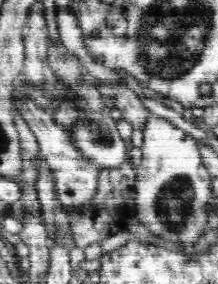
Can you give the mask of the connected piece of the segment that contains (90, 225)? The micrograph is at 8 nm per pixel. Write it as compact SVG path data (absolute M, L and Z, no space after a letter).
M131 162L120 164L118 168L101 170L95 198L78 212L69 213L71 234L79 249L83 250L90 244L100 243L104 238L126 230L128 222L134 218L132 204L135 201L136 180L137 171Z

